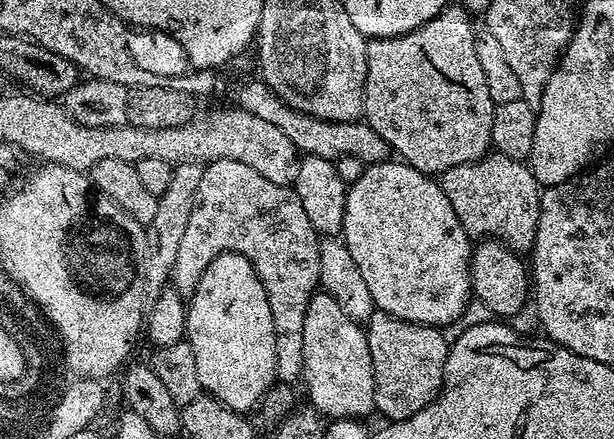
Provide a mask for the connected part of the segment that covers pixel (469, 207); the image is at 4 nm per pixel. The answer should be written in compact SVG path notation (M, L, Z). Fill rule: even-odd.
M492 150L483 160L447 168L439 173L438 183L446 198L450 198L450 206L454 206L454 214L458 214L458 222L462 222L470 238L491 238L500 241L517 254L531 253L538 226L542 185L536 181L525 161L506 158L500 152Z

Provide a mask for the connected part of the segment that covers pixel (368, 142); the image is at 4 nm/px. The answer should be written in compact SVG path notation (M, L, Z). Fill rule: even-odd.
M255 79L239 88L237 105L248 113L273 123L290 138L290 142L294 143L299 153L326 158L333 162L342 156L356 157L360 158L365 165L380 164L391 157L392 151L389 144L380 134L375 133L367 122L359 120L350 123L336 123L314 118L312 115L304 115L282 102L261 79Z

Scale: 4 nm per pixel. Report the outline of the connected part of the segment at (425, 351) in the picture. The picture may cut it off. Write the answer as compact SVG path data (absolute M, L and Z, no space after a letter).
M379 310L373 311L372 317L366 321L366 331L370 358L374 366L375 411L381 412L385 416L383 419L388 422L408 420L440 395L440 387L444 385L444 367L448 357L449 337L444 337L439 327L406 322Z

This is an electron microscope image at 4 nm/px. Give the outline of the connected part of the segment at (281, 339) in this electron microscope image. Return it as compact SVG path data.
M214 160L204 168L202 180L198 184L196 204L193 206L193 213L190 214L190 220L186 225L186 232L182 236L182 242L179 243L178 256L174 261L170 284L171 287L180 293L181 297L191 297L192 291L198 286L200 275L204 273L206 266L210 266L210 262L214 262L214 258L218 258L218 254L222 254L223 252L237 252L238 254L242 254L242 258L246 258L254 266L254 270L258 274L262 286L266 290L266 298L270 298L270 314L274 318L274 330L276 331L277 381L292 386L295 385L295 380L297 383L304 374L304 363L302 362L302 322L306 318L306 306L310 302L310 298L320 288L320 242L321 237L314 230L314 226L310 226L310 218L306 215L306 210L302 207L302 202L298 198L295 190L283 184L266 182L266 178L262 178L262 174L258 174L258 170L253 170L251 166L246 166L246 162L238 162L237 160Z

